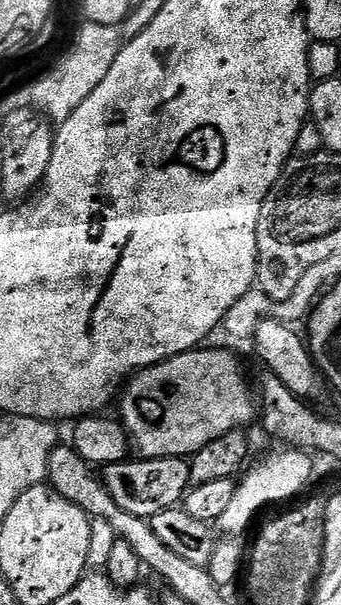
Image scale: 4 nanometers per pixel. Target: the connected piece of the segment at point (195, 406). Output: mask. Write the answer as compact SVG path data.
M210 347L143 368L125 385L120 423L145 459L193 457L216 438L245 429L254 412L256 416L256 400L250 397L252 384L246 381L241 362L222 348Z

